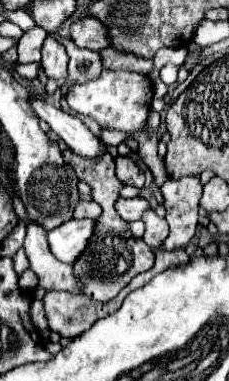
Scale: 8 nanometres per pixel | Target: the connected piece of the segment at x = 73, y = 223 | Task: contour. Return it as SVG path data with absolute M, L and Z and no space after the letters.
M69 219L49 231L49 249L59 261L71 265L75 255L79 255L79 251L87 245L91 233L93 219Z

